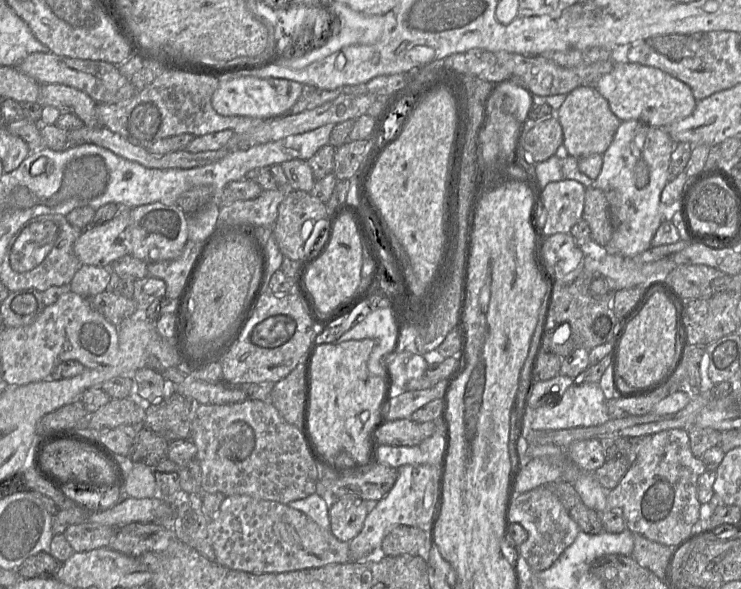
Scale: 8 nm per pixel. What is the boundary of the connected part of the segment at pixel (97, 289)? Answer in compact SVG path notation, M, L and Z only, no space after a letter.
M81 265L70 282L70 288L74 293L90 299L106 291L110 279L110 268Z

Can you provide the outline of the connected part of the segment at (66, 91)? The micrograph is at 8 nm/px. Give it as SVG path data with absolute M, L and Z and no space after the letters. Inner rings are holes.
M41 84L38 101L43 107L53 106L62 113L78 116L87 127L100 126L97 103L85 92L62 84Z

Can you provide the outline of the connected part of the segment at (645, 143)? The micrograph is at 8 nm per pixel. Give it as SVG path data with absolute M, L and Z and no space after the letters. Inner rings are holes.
M643 121L620 123L608 149L602 154L603 164L593 186L601 189L609 202L613 235L609 247L632 258L651 247L651 241L664 219L661 193L671 179L669 164L676 142L665 129Z

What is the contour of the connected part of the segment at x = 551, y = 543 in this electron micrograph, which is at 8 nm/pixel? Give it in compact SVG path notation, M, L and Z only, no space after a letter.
M546 487L513 495L508 505L507 520L509 523L520 524L526 530L527 539L518 546L518 551L534 572L550 568L581 531L559 498Z

